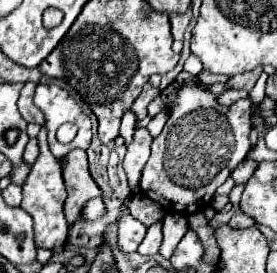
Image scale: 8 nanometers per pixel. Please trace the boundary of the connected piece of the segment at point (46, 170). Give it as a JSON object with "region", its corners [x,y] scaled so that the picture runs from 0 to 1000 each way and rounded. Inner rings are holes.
{"region":[[[148,465],[141,495],[141,575],[112,612],[112,634],[97,648],[97,663],[83,670],[83,736],[76,758],[119,795],[119,839],[126,839],[126,905],[134,912],[227,912],[235,875],[242,875],[242,810],[227,788],[227,744],[235,744],[235,670],[220,648],[220,597],[213,582],[191,575],[191,560],[177,553],[170,531],[170,473]]]}

